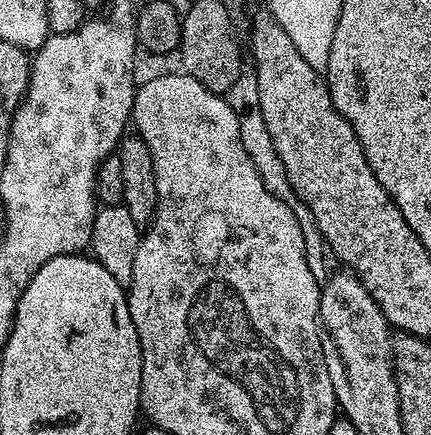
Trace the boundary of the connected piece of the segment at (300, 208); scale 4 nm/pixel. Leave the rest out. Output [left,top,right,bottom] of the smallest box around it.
[224,74,331,282]

